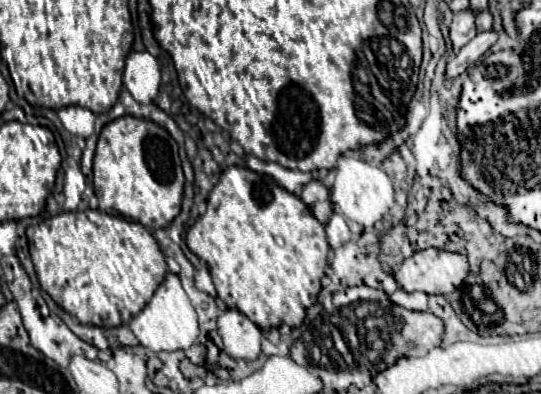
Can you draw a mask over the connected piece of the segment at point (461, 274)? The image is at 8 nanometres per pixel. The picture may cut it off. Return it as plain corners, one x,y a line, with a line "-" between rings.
425,249
425,251
417,251
409,259
405,259
399,269
393,269
393,279
407,293
423,291
427,295
445,295
445,293
455,291
467,277
467,273
469,273
469,265
463,255
439,251
439,249

